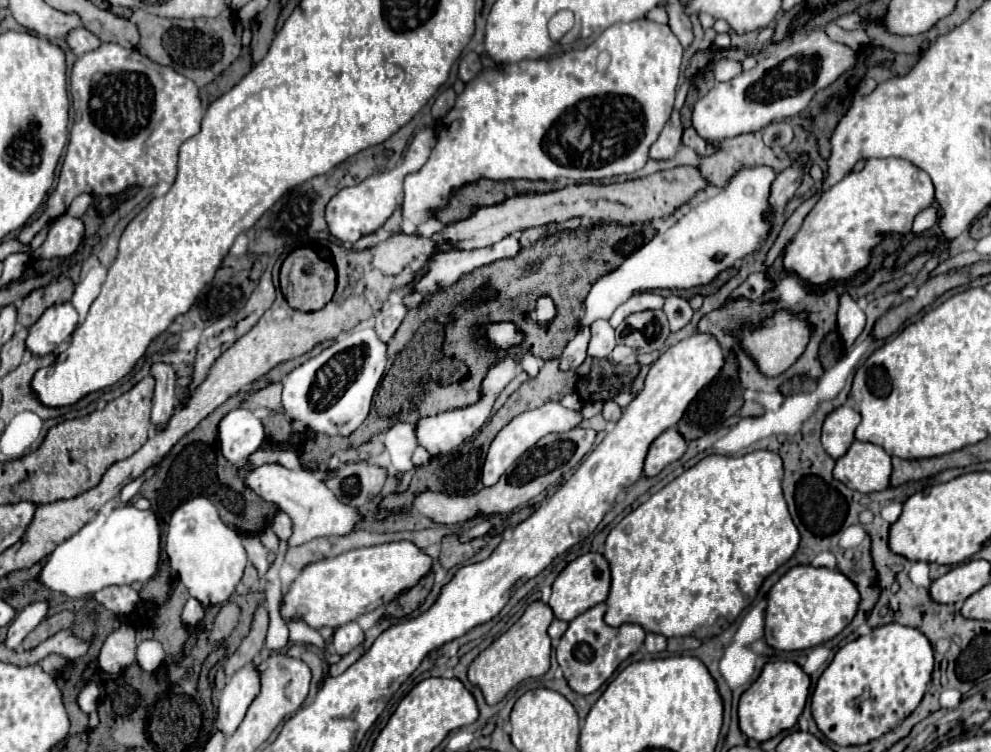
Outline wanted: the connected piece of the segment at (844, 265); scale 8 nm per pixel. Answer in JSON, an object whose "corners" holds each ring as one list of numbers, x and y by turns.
{"corners":[[897,157,869,159,859,173,845,175,821,195,801,229,787,243,783,269,811,285,851,281,867,269,873,249,883,243,887,233,907,235,915,215,933,203,933,181,923,169]]}

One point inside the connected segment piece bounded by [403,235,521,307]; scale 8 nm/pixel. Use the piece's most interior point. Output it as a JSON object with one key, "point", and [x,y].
{"point":[447,268]}

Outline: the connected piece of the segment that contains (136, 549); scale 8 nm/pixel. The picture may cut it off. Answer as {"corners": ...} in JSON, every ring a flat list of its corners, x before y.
{"corners":[[123,505,115,507,109,513,97,513,81,531,77,531,73,537,69,537,65,543,61,543,49,557,41,571,41,583,53,591,65,593,67,597,81,599,87,595,93,595,109,585,131,585,133,581,149,581,159,563,159,521,153,509,141,511,135,505]]}

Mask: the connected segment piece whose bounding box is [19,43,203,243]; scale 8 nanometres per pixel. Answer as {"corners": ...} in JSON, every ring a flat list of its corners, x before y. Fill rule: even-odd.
{"corners":[[103,43,99,49,81,55,71,71,71,95,75,121,69,133,69,145,65,161,61,167,57,189,45,201,45,211,31,225,23,227,19,233,21,243,29,243,39,231,43,231,51,221,65,215,67,207,77,195,89,193,95,197,117,195,129,185,153,187,159,181,173,183,177,175,177,155,183,141,199,133,199,123,203,119,199,89,191,79,163,67,137,49,125,49,117,43]]}

